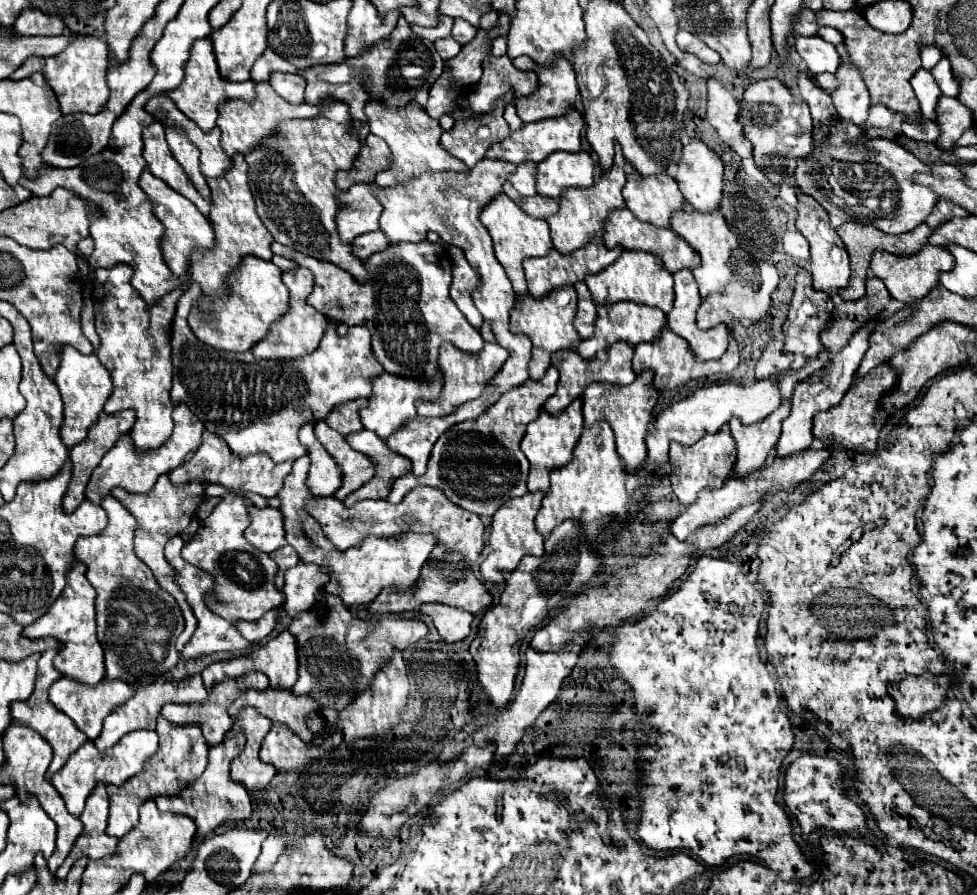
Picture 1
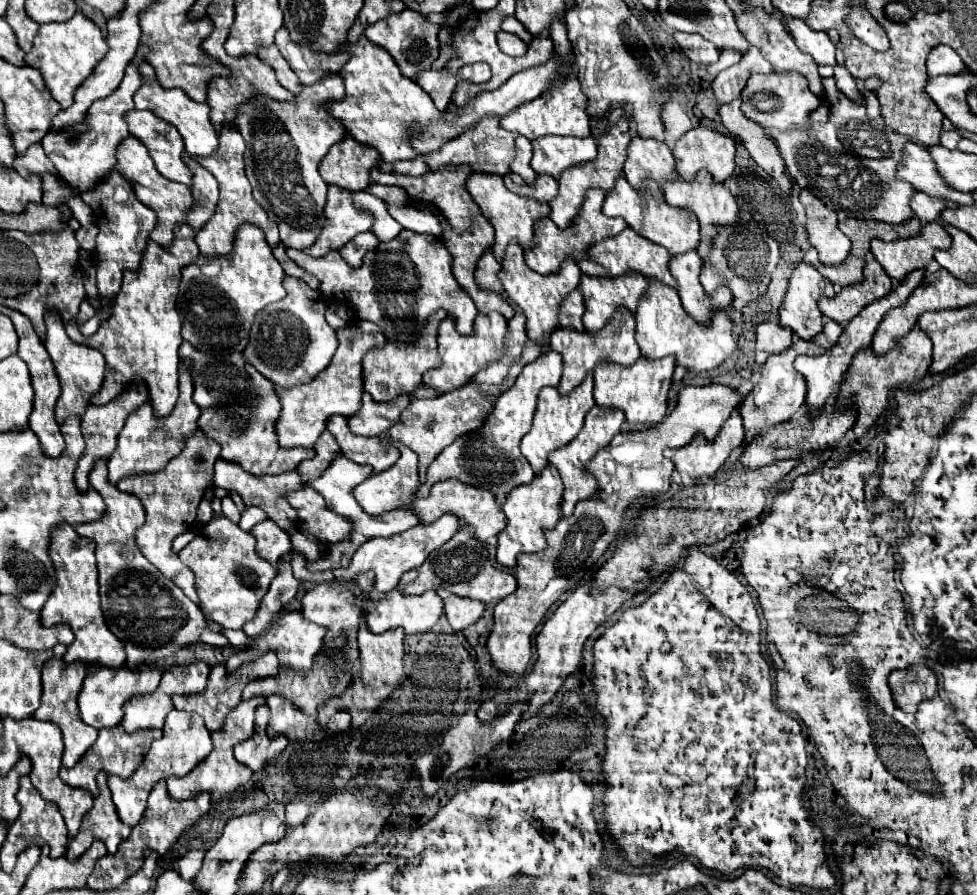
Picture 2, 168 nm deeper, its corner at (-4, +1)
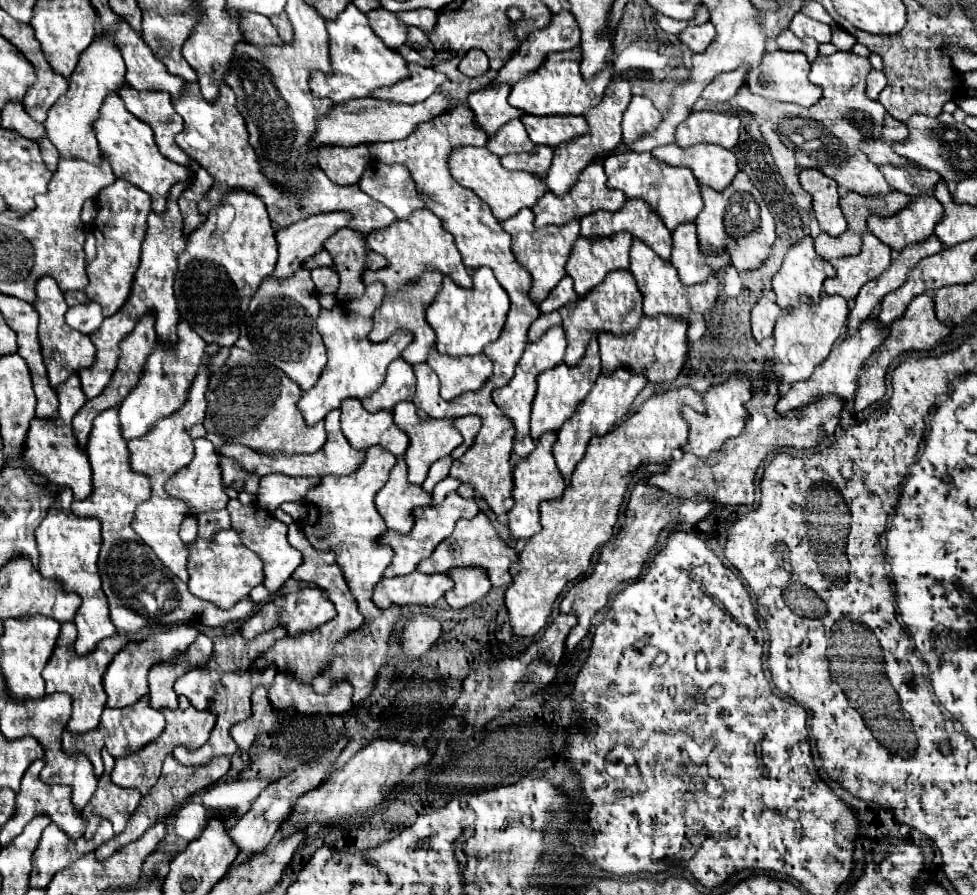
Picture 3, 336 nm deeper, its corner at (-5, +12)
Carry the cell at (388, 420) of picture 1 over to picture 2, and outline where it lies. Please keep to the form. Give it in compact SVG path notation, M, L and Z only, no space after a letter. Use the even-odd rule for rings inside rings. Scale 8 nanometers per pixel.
M435 312L435 316L427 318L427 328L423 328L423 336L415 340L415 344L391 344L391 340L385 342L381 348L373 348L363 356L363 376L365 376L365 390L377 400L385 402L399 394L413 396L413 388L421 382L423 372L435 368L441 364L441 356L437 352L437 328L439 322L447 316L447 312Z

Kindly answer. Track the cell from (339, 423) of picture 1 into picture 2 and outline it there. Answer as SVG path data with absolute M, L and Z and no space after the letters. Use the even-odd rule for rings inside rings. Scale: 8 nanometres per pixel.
M365 392L363 408L349 418L349 428L361 436L385 434L399 420L399 414L409 402L411 396L397 396L395 400L387 400L387 404L375 404L375 400L371 400L371 396Z

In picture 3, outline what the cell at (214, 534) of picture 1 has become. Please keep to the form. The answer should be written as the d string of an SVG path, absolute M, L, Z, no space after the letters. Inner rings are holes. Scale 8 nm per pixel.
M220 529L212 539L196 537L196 541L186 545L188 551L188 589L202 601L208 601L220 609L230 609L238 601L246 599L248 593L264 581L264 563L258 553L244 547L236 529Z

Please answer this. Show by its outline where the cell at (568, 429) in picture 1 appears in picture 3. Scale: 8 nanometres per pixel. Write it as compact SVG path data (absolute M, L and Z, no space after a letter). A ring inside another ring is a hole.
M592 341L588 345L588 353L584 355L584 361L576 365L576 369L566 369L566 365L558 365L552 371L544 371L538 375L538 391L532 403L532 421L530 421L530 435L534 441L540 439L544 433L556 433L560 427L576 413L576 405L584 401L584 397L590 393L592 385L596 383L600 375L600 353L598 353L598 341Z

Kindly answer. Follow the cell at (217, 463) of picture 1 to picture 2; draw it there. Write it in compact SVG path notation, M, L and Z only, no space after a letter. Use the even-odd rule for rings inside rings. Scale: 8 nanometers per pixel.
M253 366L247 368L249 390L245 398L239 398L229 408L207 408L201 412L199 428L221 446L221 456L225 460L241 464L243 470L263 476L263 474L281 474L295 470L303 460L315 456L313 448L279 448L275 436L275 420L279 418L279 396L275 386L261 376Z

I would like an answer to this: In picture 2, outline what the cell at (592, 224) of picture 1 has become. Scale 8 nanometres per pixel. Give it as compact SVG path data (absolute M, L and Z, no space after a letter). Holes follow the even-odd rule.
M621 116L611 128L609 132L605 132L599 140L599 156L591 162L591 164L577 164L575 168L567 168L567 172L563 172L563 176L559 176L559 192L555 196L555 200L551 200L551 214L549 218L559 226L559 228L567 228L573 220L573 216L579 212L585 192L589 188L603 188L605 192L609 192L615 184L615 180L623 174L623 162L627 158L627 146L631 142L631 134L629 134L629 120L627 116Z

